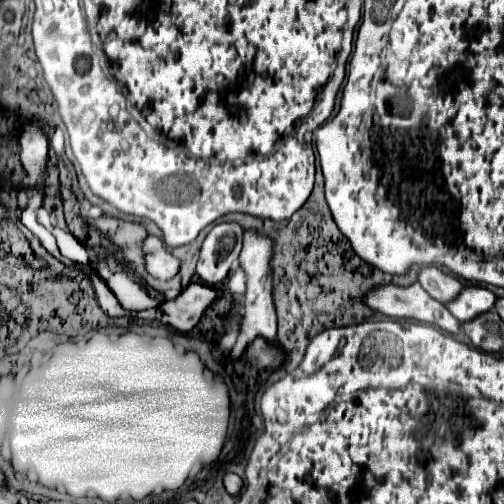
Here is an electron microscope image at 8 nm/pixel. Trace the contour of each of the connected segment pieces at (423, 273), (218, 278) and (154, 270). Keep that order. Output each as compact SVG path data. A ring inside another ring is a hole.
M426 266L418 272L418 282L422 284L422 288L436 300L440 302L448 302L452 300L460 290L462 290L462 282L452 276L442 272L438 266Z
M236 222L216 224L200 248L200 258L196 264L196 274L200 280L206 284L220 284L238 260L242 238L244 230Z
M148 236L142 242L142 252L144 252L144 266L150 276L158 280L170 280L172 276L176 276L180 262L164 248L160 238Z

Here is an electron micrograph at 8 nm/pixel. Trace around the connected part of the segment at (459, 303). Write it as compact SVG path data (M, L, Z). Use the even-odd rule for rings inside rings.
M470 284L470 286L464 286L464 290L452 302L448 302L444 306L450 310L450 314L454 318L458 318L460 322L468 322L474 316L478 316L486 310L492 310L494 302L496 302L496 296L490 290Z

